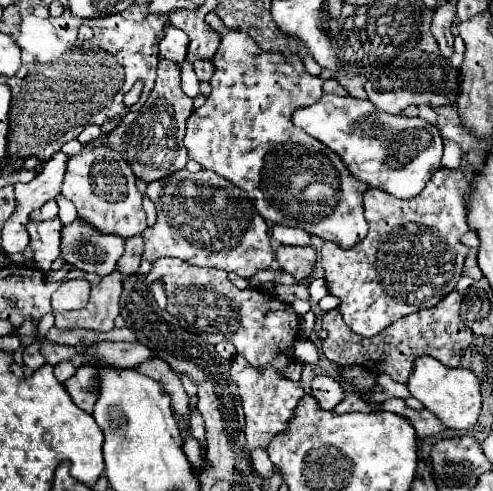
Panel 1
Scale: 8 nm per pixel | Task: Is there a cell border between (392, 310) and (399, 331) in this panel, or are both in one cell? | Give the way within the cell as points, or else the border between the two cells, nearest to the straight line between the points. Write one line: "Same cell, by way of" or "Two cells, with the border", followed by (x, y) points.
Two cells, with the border (359, 334), (364, 338), (373, 338), (380, 334), (382, 330), (388, 328), (390, 324), (400, 320), (400, 318), (433, 306)

